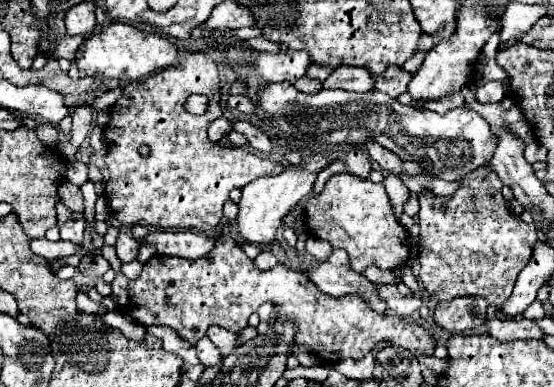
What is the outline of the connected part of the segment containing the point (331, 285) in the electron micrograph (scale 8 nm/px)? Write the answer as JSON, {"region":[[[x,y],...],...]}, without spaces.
{"region":[[[333,248],[327,260],[319,260],[315,266],[307,268],[305,274],[315,286],[319,286],[321,292],[329,296],[357,294],[375,312],[385,312],[387,308],[387,304],[377,296],[375,286],[363,274],[357,274],[349,268],[349,258],[345,250]]]}

